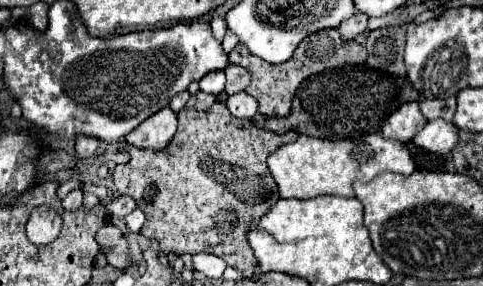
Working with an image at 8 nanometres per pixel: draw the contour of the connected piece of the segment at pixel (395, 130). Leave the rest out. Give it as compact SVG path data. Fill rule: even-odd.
M405 103L401 105L381 127L381 133L385 139L395 139L395 141L411 141L415 133L421 131L421 127L427 123L423 113L419 111L419 103Z

